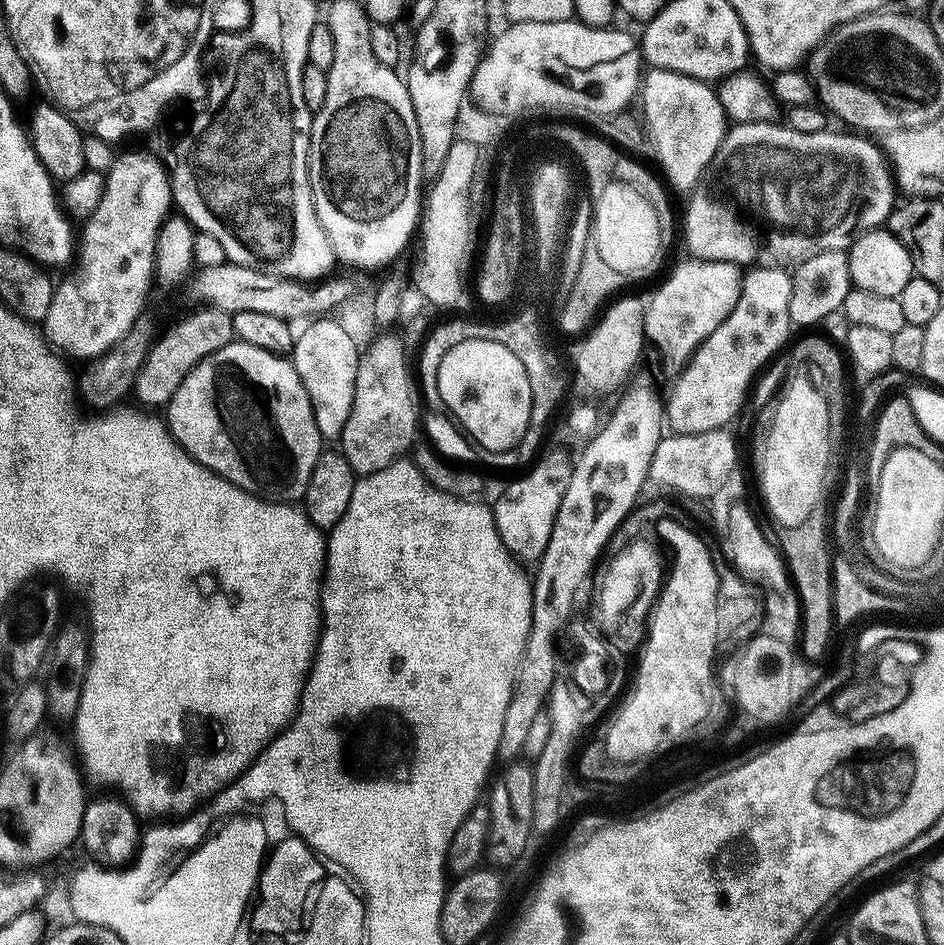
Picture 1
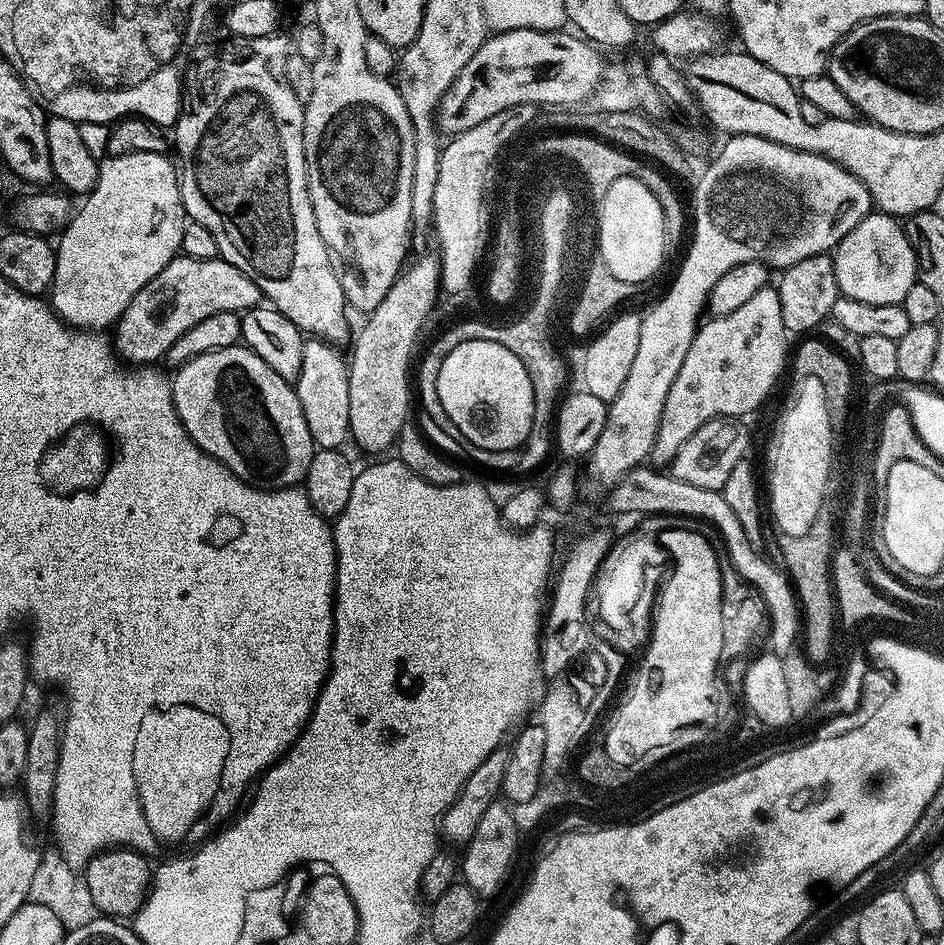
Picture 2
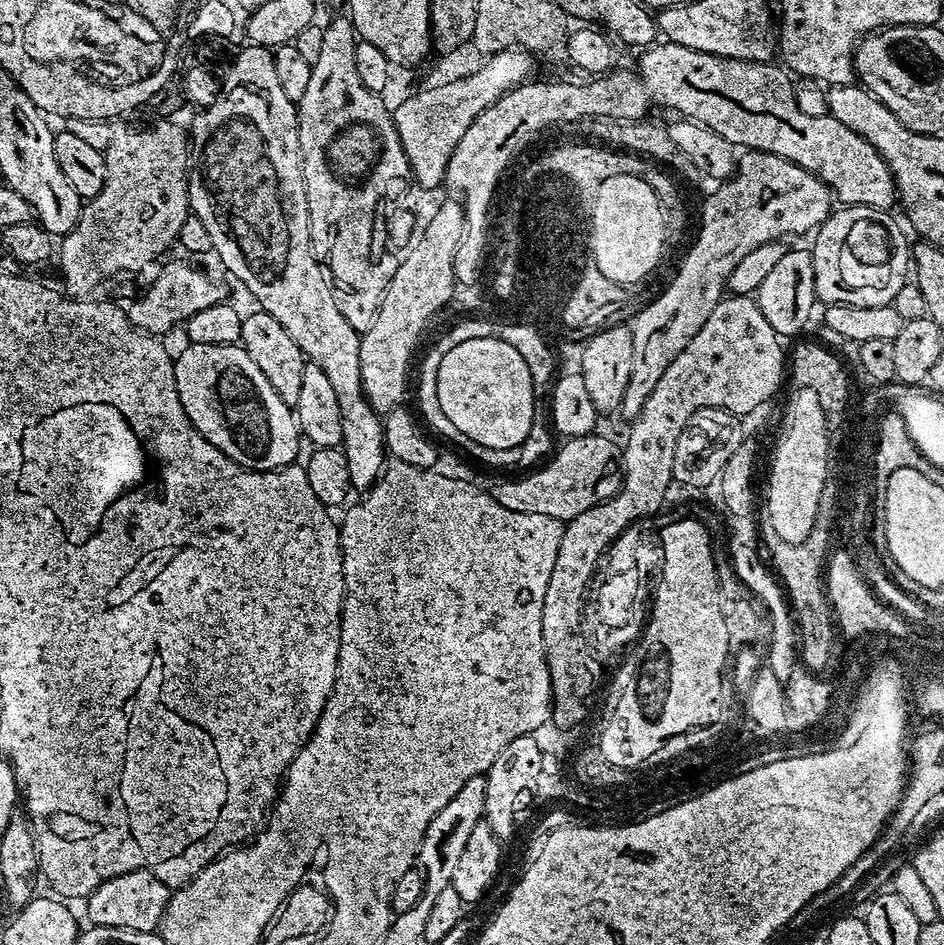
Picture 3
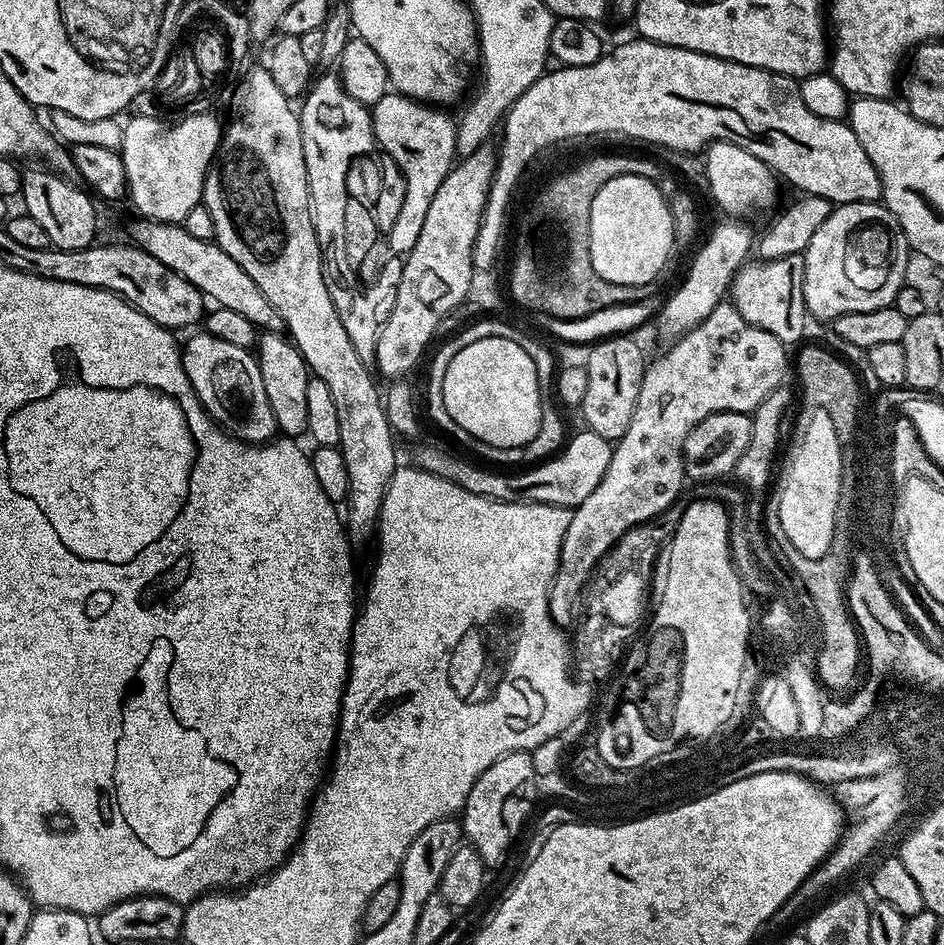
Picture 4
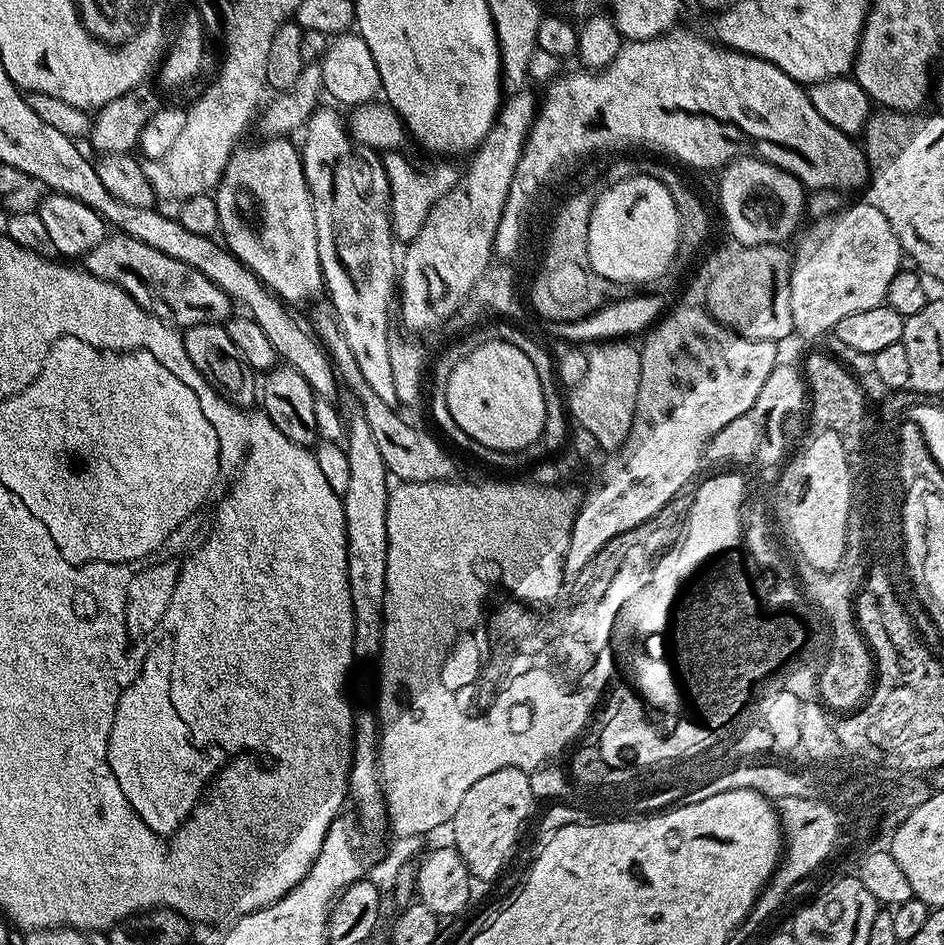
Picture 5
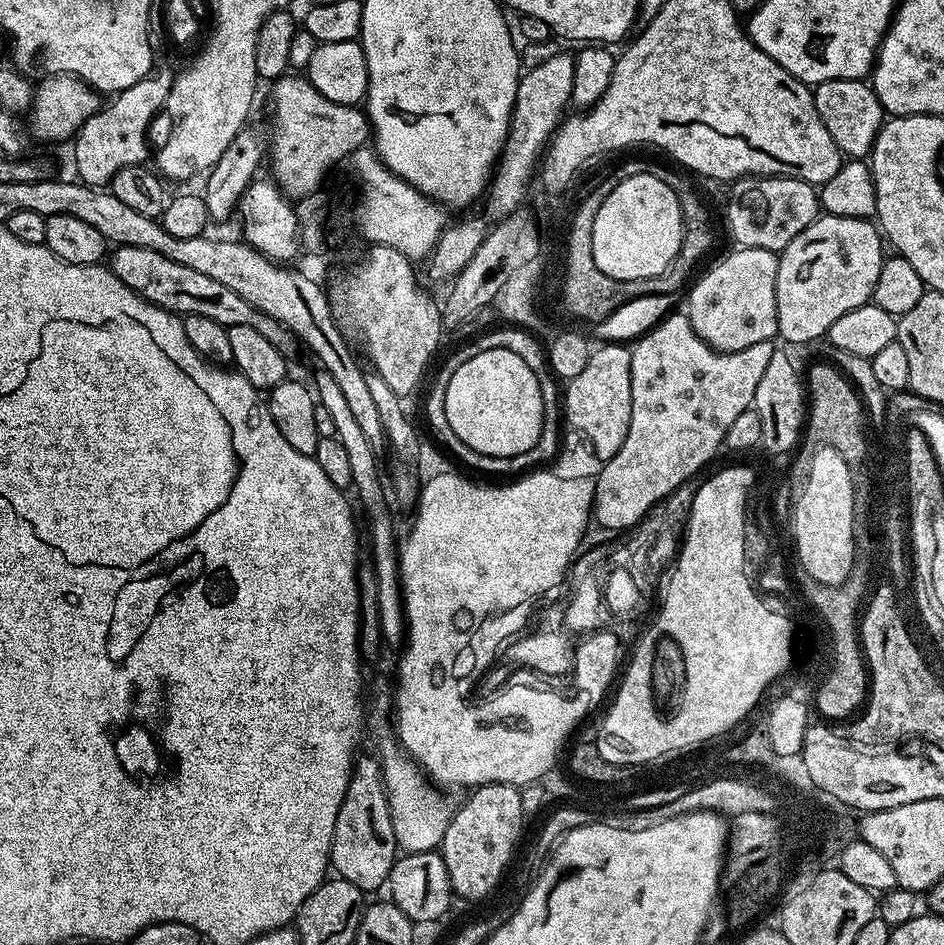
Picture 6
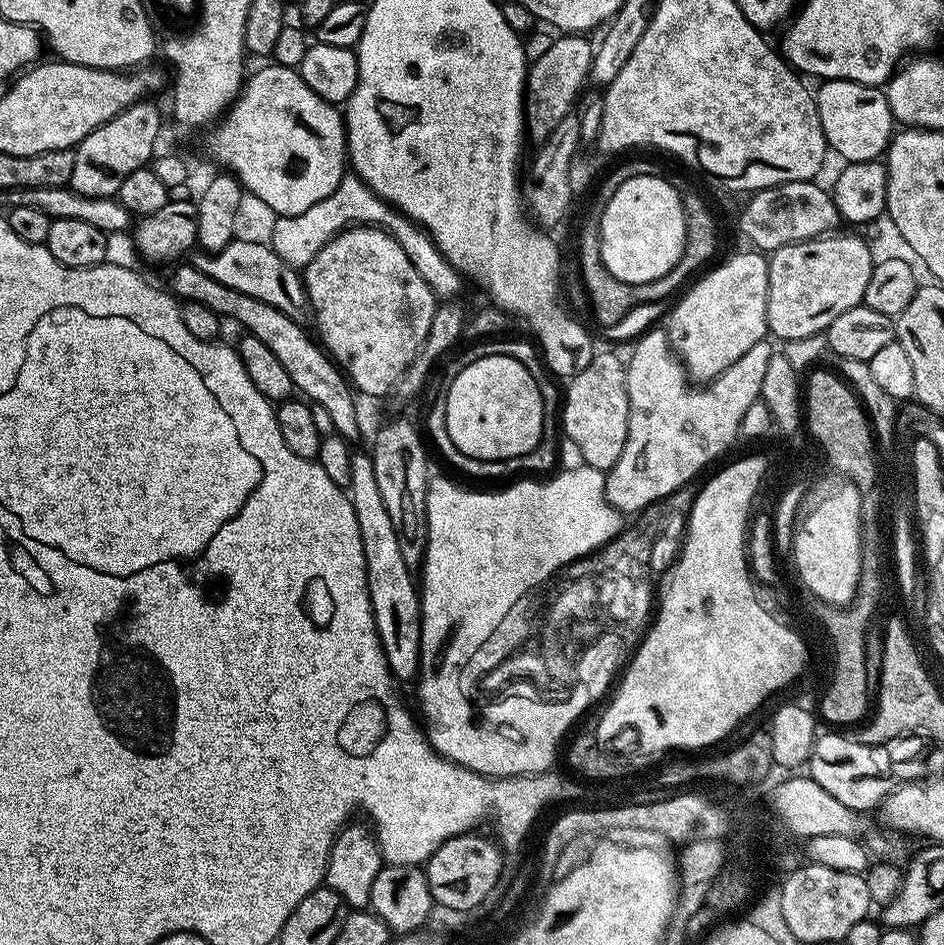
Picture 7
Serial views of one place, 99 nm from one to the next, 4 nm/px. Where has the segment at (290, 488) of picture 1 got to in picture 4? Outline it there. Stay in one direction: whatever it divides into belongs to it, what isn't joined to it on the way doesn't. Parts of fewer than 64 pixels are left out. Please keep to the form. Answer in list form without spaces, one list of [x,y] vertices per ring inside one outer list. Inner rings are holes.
[[[208,331],[199,332],[183,341],[182,359],[186,378],[190,378],[190,386],[194,386],[208,417],[235,440],[246,444],[263,444],[273,439],[278,429],[270,398],[266,398],[266,386],[262,386],[257,357],[249,349],[231,345]]]

